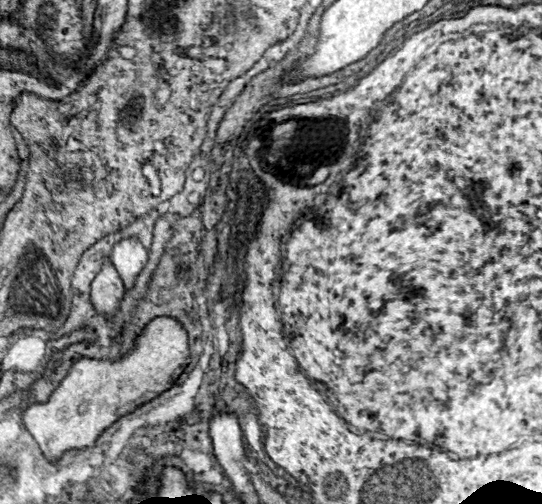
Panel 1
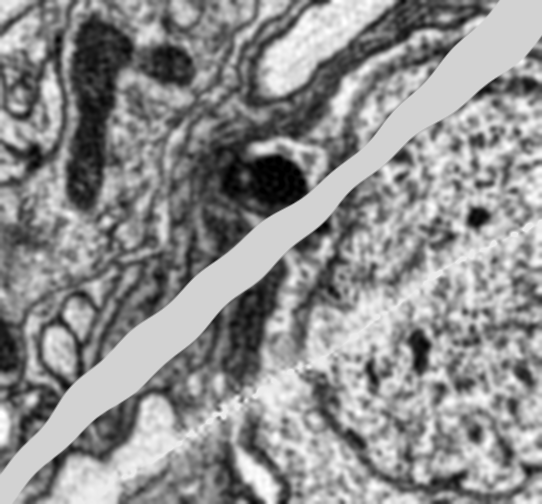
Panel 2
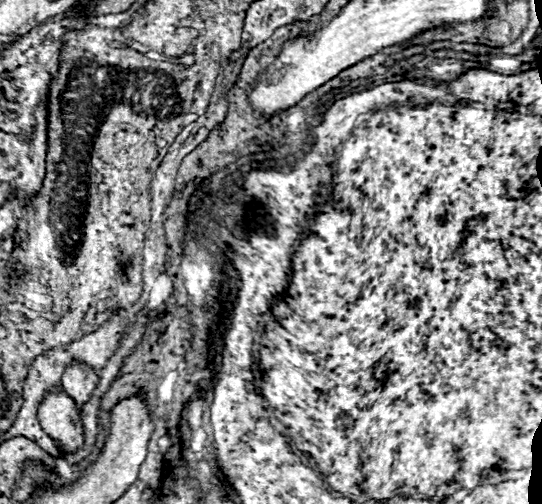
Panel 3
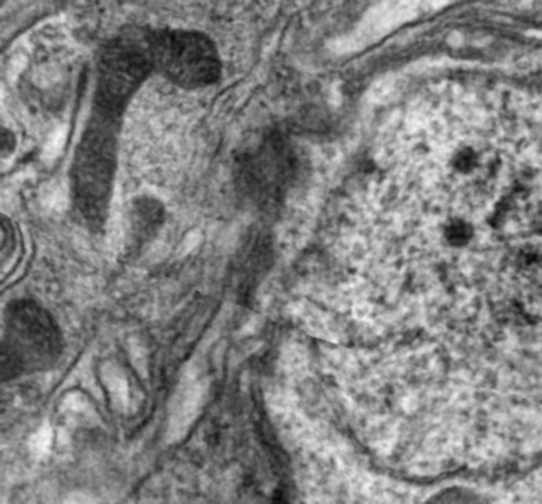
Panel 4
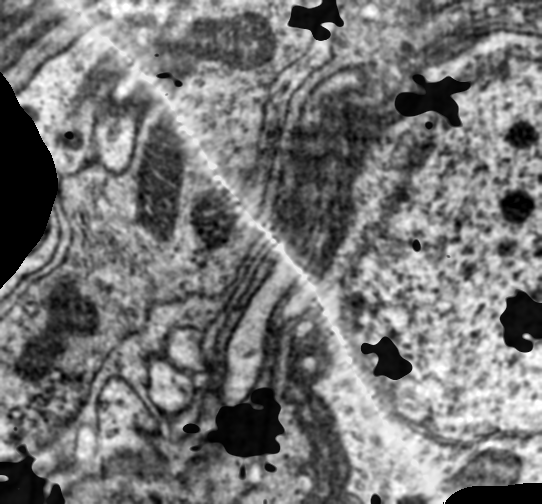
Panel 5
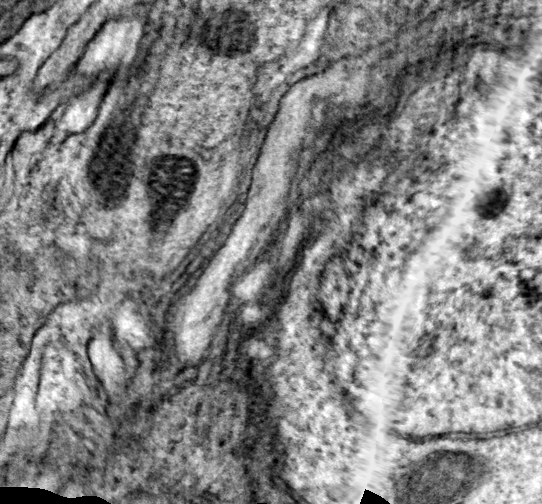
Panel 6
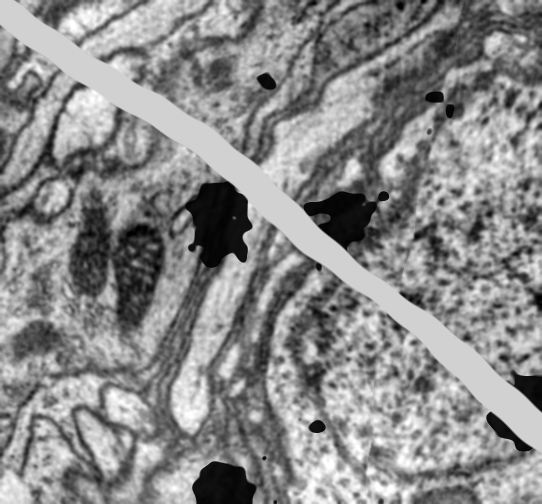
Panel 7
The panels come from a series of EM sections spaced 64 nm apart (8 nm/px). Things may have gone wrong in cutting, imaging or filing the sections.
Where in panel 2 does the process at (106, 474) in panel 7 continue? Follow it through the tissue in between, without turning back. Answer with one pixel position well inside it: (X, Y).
(59, 348)

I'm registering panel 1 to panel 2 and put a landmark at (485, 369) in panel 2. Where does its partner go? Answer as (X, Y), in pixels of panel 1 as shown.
(504, 334)

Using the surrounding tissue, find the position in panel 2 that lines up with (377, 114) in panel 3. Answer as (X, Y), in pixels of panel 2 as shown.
(393, 77)

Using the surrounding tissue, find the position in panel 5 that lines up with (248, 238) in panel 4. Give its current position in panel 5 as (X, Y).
(307, 217)

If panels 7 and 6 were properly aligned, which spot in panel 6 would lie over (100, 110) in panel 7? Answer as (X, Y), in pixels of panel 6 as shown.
(129, 41)

